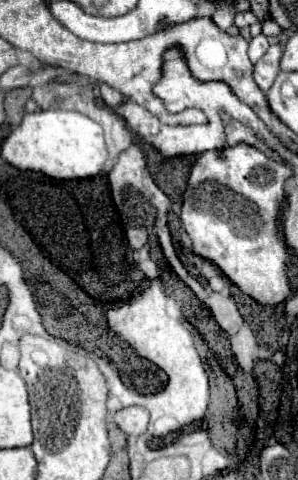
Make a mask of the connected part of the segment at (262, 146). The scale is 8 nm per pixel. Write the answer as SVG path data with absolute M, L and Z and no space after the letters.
M220 113L220 119L224 121L224 133L226 133L228 145L238 145L238 143L244 141L244 143L260 149L260 151L266 153L268 157L272 157L272 149L270 149L262 139L258 139L248 125L244 125L244 123L240 123L240 121L232 121L232 117L228 117L226 113Z

